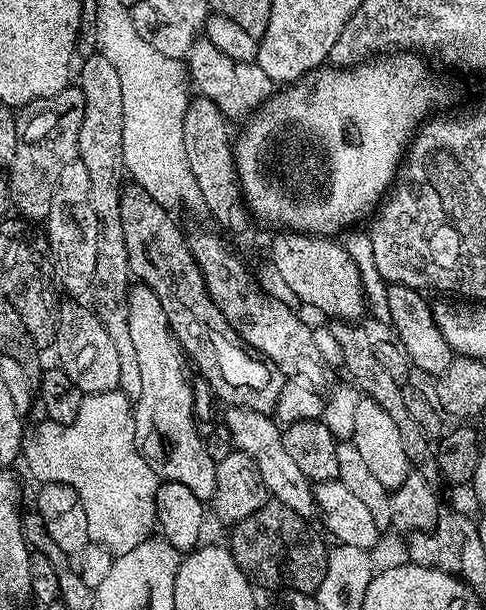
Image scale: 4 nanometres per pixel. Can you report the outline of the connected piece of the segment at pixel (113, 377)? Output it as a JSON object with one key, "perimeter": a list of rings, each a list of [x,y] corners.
{"perimeter":[[[66,302],[59,305],[59,325],[57,326],[56,338],[53,345],[53,353],[57,359],[58,367],[62,368],[69,378],[78,386],[84,394],[94,392],[114,392],[118,389],[121,378],[121,362],[117,358],[117,346],[113,346],[109,334],[105,334],[105,326],[100,322],[98,315],[90,307],[82,308],[82,303]]]}

